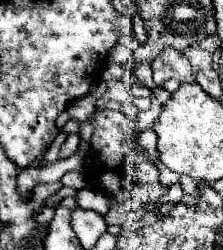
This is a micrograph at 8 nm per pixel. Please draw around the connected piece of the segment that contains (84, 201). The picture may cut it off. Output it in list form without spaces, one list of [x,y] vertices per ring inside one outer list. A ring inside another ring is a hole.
[[[92,188],[80,189],[77,193],[76,199],[78,205],[84,209],[91,209],[101,215],[105,215],[108,211],[108,200],[100,192]]]

